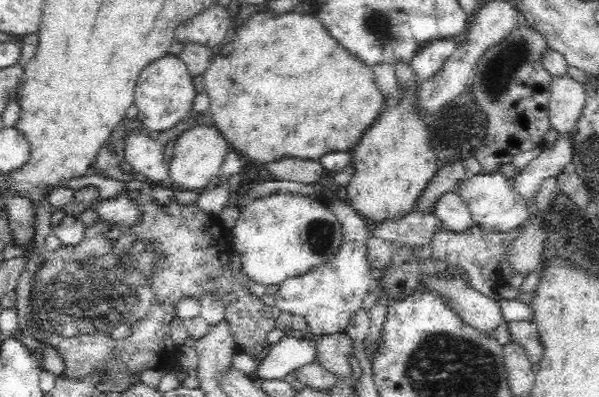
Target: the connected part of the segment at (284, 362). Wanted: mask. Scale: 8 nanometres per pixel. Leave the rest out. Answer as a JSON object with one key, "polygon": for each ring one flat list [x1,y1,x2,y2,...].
{"polygon":[[292,334,285,335,268,347,268,354,258,363,256,376,262,380,284,380,284,376,315,361,314,340,296,339]]}

